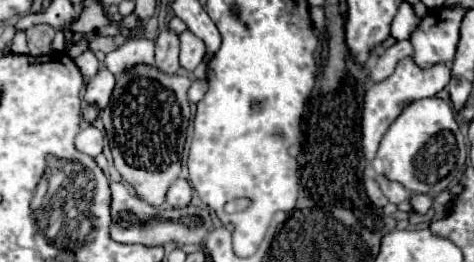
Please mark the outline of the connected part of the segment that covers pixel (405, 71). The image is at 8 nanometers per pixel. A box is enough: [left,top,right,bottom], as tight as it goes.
[361,57,450,161]

